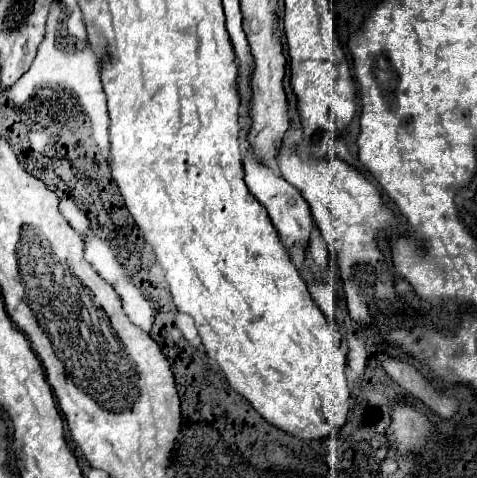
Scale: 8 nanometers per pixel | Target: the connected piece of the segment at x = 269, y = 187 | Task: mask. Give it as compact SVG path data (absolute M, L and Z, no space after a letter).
M245 152L245 158L243 158L243 166L245 166L245 184L249 188L249 192L259 200L259 204L267 210L269 214L269 220L273 222L279 238L285 238L283 244L287 250L293 250L293 248L301 248L305 250L311 242L311 230L313 230L313 218L311 218L311 212L309 212L309 206L307 202L303 200L301 192L291 186L285 178L281 176L275 176L271 172L269 166L265 166L263 162L255 160L255 156L251 156L251 152Z

